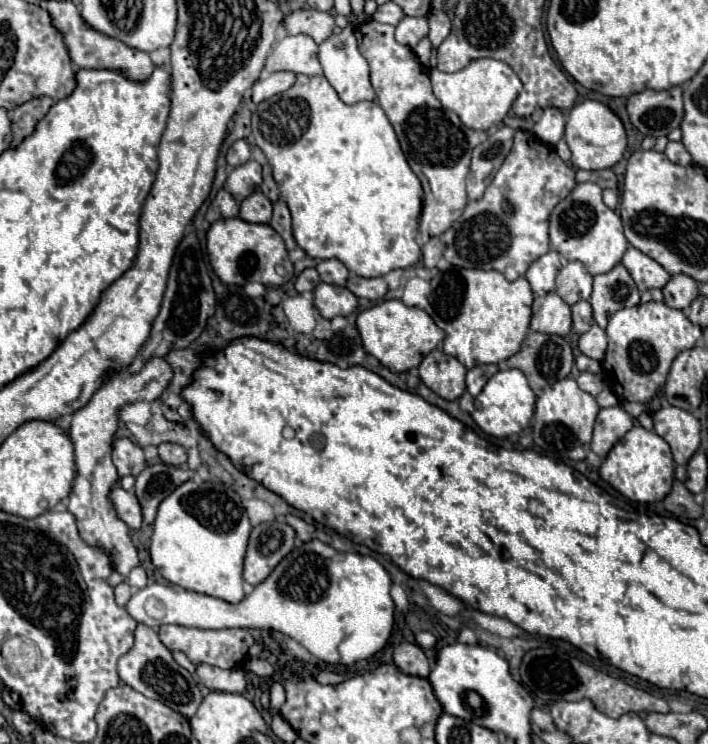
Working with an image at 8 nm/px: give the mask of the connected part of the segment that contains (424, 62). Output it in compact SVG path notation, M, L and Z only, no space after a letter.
M428 37L422 39L419 44L413 49L416 59L420 61L420 64L426 68L430 66L429 60L431 56L432 45Z

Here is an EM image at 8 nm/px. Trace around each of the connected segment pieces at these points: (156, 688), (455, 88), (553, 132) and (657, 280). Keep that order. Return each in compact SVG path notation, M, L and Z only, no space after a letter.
M138 625L136 627L134 647L132 647L132 651L128 651L128 655L124 655L118 661L118 675L134 691L164 703L166 707L178 711L186 719L190 719L202 703L202 691L200 691L196 679L184 667L180 667L174 661L172 653L160 643L158 633L148 625Z
M474 59L470 61L470 65L456 73L442 73L438 69L430 69L430 79L434 95L440 99L444 109L454 111L466 127L484 131L488 131L508 115L512 101L522 89L522 81L514 73L514 69L498 59Z
M554 107L544 109L540 121L534 123L532 133L542 143L556 145L562 139L562 135L564 135L564 117L562 117L562 113L558 109L554 109Z
M628 247L628 251L622 257L622 265L636 281L636 287L640 289L640 293L654 287L662 289L670 279L670 273L660 263L656 263L654 259L650 259L648 255L644 255L634 247Z

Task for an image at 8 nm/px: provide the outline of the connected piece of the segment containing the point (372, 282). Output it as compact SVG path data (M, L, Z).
M352 275L348 281L346 281L346 287L356 295L356 297L364 297L364 299L382 299L388 291L388 283L382 279L382 277L376 277L376 279L366 279L366 277L358 277L358 275Z

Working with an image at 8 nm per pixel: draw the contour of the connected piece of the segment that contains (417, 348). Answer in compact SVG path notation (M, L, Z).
M396 299L382 301L380 305L362 311L356 319L356 327L360 331L364 351L374 355L384 367L388 367L394 373L402 373L412 367L418 367L420 361L430 351L438 349L442 339L446 337L444 331L432 321L432 317L426 311L418 307L408 307Z

